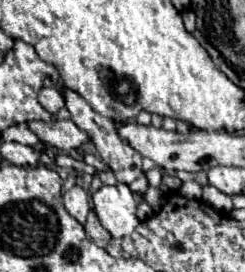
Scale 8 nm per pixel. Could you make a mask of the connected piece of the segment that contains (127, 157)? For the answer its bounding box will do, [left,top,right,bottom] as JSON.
[61,88,143,184]

